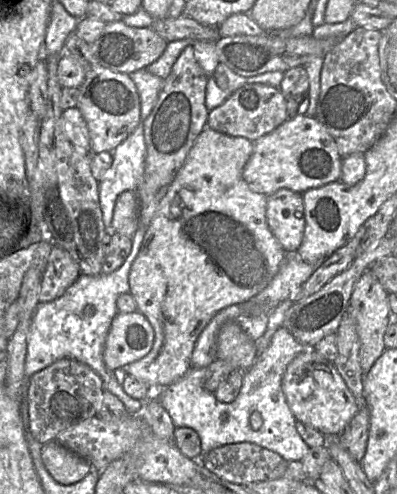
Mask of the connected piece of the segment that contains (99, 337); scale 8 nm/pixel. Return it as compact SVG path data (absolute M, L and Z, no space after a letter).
M140 226L132 237L130 253L120 268L110 274L96 276L80 274L77 280L59 298L39 303L32 318L27 335L27 353L24 377L20 395L27 399L29 379L36 372L48 367L62 358L72 358L91 367L101 378L105 390L115 395L125 406L127 412L135 415L143 405L143 400L126 394L122 386L103 360L103 349L113 318L119 313L116 301L119 295L130 293L129 273L148 227Z

